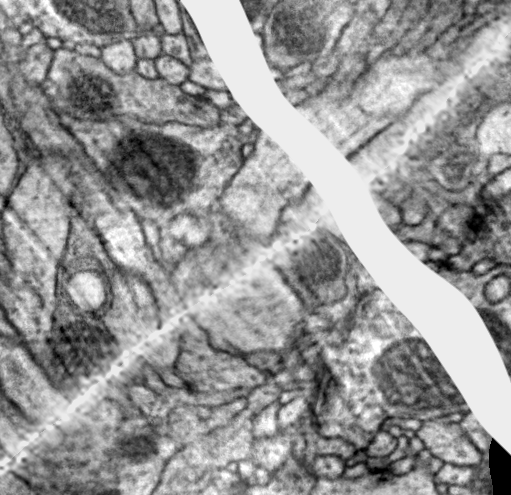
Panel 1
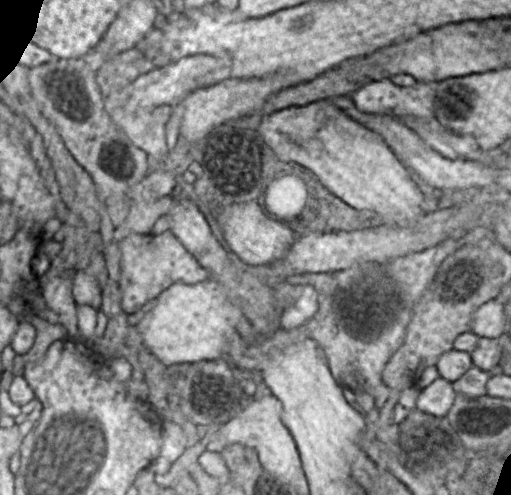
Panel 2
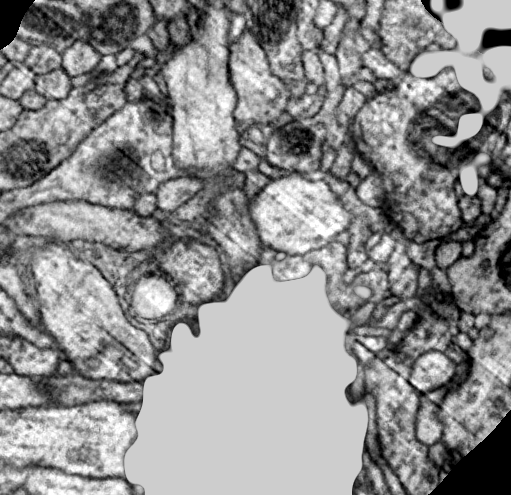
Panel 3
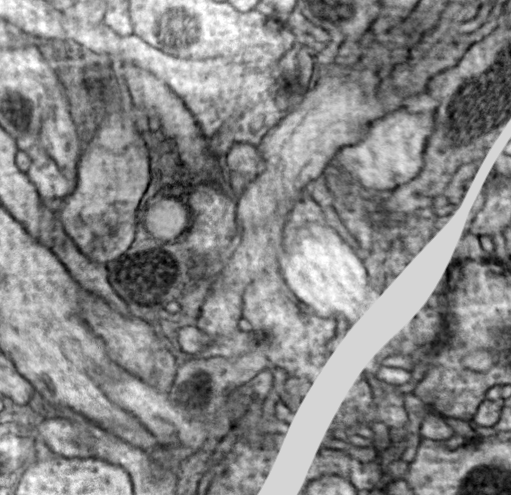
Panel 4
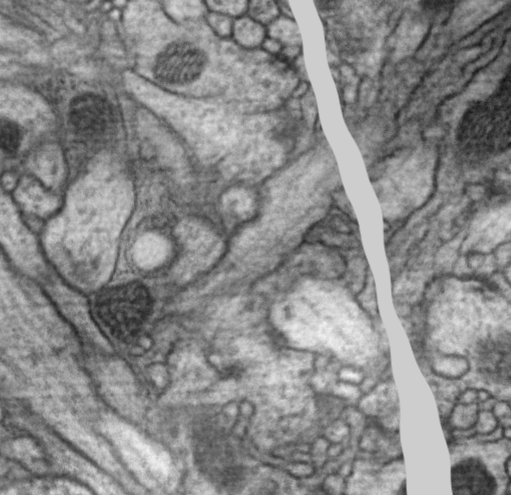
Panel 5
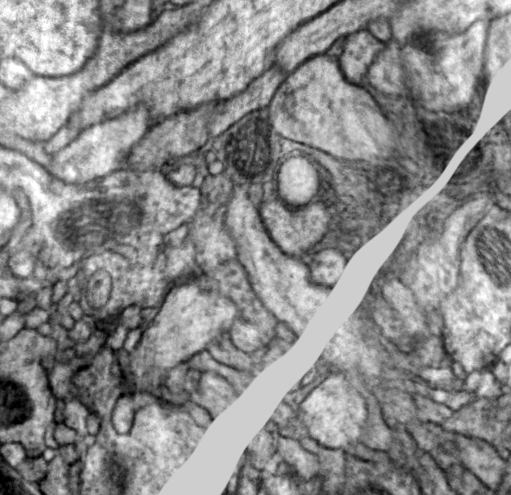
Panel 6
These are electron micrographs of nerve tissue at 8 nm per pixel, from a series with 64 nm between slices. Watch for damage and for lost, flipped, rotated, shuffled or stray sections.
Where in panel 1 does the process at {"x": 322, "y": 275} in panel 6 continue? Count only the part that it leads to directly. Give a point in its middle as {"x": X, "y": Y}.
{"x": 185, "y": 227}

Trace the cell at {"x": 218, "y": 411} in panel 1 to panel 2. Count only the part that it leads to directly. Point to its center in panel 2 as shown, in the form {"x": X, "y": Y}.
{"x": 106, "y": 228}

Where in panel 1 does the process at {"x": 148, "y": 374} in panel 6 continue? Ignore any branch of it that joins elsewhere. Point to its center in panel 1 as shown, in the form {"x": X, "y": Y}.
{"x": 241, "y": 304}

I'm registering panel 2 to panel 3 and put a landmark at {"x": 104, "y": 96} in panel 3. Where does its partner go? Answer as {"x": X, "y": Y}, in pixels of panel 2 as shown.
{"x": 401, "y": 370}

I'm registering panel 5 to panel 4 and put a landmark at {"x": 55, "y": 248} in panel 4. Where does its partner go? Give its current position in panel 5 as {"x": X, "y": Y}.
{"x": 39, "y": 278}

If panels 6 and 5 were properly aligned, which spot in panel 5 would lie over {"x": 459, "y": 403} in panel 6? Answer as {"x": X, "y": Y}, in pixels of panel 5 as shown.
{"x": 351, "y": 78}

